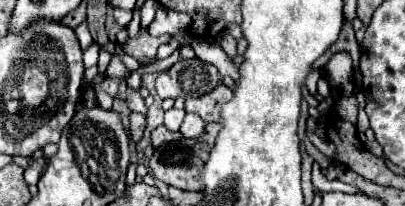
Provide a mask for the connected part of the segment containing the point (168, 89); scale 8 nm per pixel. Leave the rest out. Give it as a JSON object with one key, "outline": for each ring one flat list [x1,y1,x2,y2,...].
{"outline":[[200,58,180,60,159,74,156,92,160,98,198,98,212,92,220,78,220,72]]}

